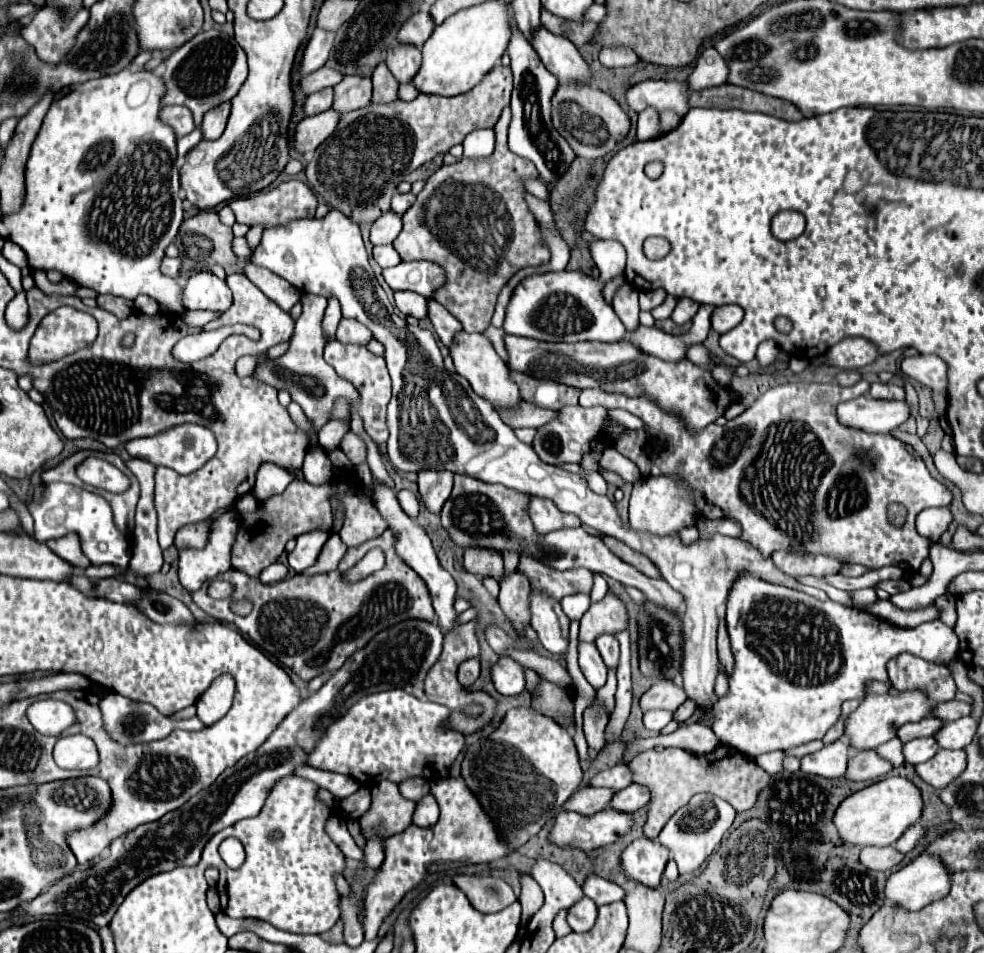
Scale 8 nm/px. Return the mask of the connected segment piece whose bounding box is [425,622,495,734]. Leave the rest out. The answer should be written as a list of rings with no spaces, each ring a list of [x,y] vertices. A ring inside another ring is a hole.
[[[467,622],[467,624],[461,624],[457,626],[457,630],[451,630],[445,634],[445,640],[443,640],[443,652],[439,656],[439,660],[433,664],[433,668],[429,668],[427,676],[425,676],[425,694],[431,702],[437,702],[437,704],[445,704],[447,708],[451,708],[451,716],[447,718],[447,722],[443,722],[443,726],[449,726],[461,734],[473,734],[481,728],[485,728],[493,716],[495,716],[495,700],[479,690],[479,692],[467,692],[463,686],[461,686],[461,698],[459,698],[459,680],[457,680],[457,668],[461,662],[465,662],[467,658],[473,658],[473,656],[479,656],[479,644],[477,644],[477,636],[475,636],[475,622]],[[469,704],[481,704],[483,706],[483,714],[479,718],[471,718],[471,716],[463,716],[463,710],[465,706]]]

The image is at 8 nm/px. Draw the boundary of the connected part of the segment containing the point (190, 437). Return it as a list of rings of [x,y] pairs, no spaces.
[[[187,422],[187,424],[181,424],[181,426],[167,428],[159,434],[155,434],[155,436],[129,440],[129,442],[125,442],[125,450],[135,458],[149,458],[149,462],[155,464],[155,466],[161,464],[161,466],[173,468],[179,474],[187,474],[191,470],[201,468],[209,458],[215,456],[217,440],[215,440],[215,434],[207,426]]]

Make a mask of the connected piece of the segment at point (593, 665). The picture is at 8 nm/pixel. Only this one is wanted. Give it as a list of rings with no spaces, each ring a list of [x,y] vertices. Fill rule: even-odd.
[[[579,642],[579,666],[581,666],[581,672],[585,674],[587,682],[595,690],[605,686],[607,670],[605,670],[605,664],[601,662],[601,656],[599,656],[599,650],[595,648],[595,644]]]

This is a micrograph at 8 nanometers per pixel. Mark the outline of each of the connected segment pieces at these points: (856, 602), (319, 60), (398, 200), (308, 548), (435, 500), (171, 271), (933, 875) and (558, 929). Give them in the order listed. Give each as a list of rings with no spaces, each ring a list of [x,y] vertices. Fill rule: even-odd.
[[[865,588],[865,590],[855,590],[851,592],[851,600],[853,600],[853,606],[865,610],[867,606],[875,604],[877,602],[877,594],[873,588]]]
[[[317,28],[313,30],[313,34],[311,34],[311,38],[303,50],[299,74],[303,74],[303,76],[311,74],[327,62],[329,50],[333,48],[333,38],[335,38],[333,32],[325,32],[325,30],[317,30]]]
[[[407,192],[407,194],[395,194],[393,200],[391,200],[391,212],[395,212],[395,214],[401,216],[411,206],[413,198],[415,198],[415,194],[411,194],[411,192]]]
[[[313,530],[313,532],[301,534],[297,538],[295,550],[289,554],[289,566],[295,572],[301,572],[301,570],[313,566],[323,544],[327,542],[327,538],[329,538],[329,532],[323,532],[323,530]]]
[[[421,470],[417,474],[417,486],[425,508],[433,514],[439,514],[441,506],[445,504],[445,498],[449,498],[451,494],[453,474],[437,472],[437,470]]]
[[[165,258],[163,264],[161,264],[161,272],[175,278],[179,274],[179,270],[181,270],[181,264],[183,264],[181,258]]]
[[[917,856],[893,872],[885,884],[885,900],[907,912],[921,910],[949,892],[951,872],[939,858]]]
[[[561,910],[553,922],[553,930],[555,930],[555,936],[567,936],[571,930],[569,930],[569,924],[565,922],[565,910]]]

